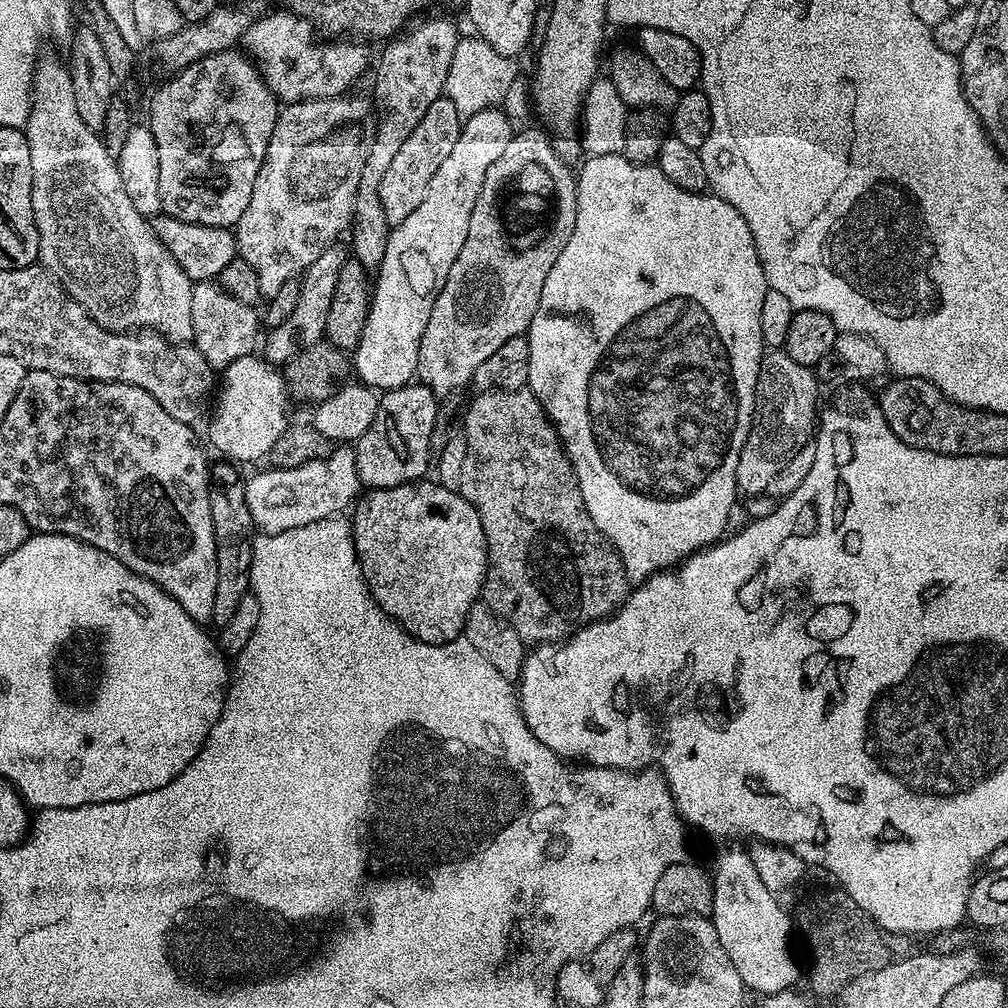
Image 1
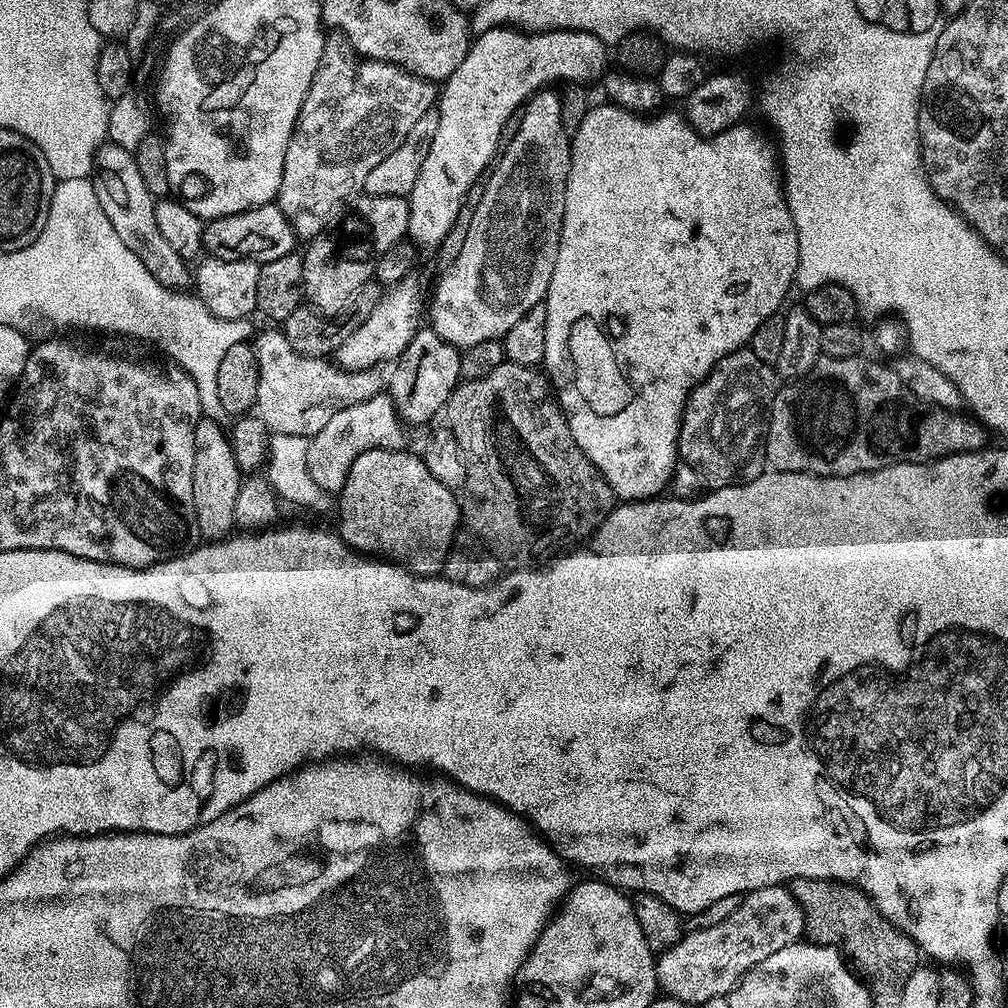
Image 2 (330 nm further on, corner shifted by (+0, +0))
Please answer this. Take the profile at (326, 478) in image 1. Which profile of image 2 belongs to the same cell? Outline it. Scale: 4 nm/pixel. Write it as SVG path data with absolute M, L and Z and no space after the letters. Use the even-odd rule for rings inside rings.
M381 394L366 402L358 402L358 406L346 406L346 410L338 410L318 434L309 439L310 476L318 482L318 486L331 494L339 493L346 482L346 474L350 474L350 466L358 454L366 454L366 450L381 448L382 450L401 450L408 440L406 425L396 412L391 396Z

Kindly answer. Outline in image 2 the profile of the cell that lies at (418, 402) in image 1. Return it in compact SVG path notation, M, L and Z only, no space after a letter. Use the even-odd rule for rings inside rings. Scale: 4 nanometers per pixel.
M431 326L421 327L401 356L391 365L392 376L387 377L386 392L391 396L397 414L405 425L424 424L445 411L457 384L461 383L461 349L444 340Z

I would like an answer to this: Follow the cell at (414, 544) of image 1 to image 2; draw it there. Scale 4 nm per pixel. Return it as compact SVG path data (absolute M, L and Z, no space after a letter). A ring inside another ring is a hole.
M375 448L354 458L350 474L346 474L346 482L338 493L338 534L349 548L361 554L379 554L416 576L435 576L443 569L444 560L457 539L456 527L462 524L462 504L453 489L442 486L442 482L426 470L423 459L417 453L415 456L408 451Z

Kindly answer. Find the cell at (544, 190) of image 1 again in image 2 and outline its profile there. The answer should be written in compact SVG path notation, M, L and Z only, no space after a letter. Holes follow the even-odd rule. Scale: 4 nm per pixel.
M541 90L528 97L523 107L522 126L511 133L512 141L503 145L494 167L487 173L486 194L482 194L482 202L478 202L474 210L466 242L462 242L462 254L439 273L440 281L432 296L430 326L458 349L503 338L526 310L545 303L554 262L558 262L564 195L572 161L570 137L562 130L561 93L552 91Z

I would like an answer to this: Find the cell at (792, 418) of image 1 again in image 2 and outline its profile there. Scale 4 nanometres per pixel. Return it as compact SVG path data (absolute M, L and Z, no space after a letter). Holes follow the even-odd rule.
M742 347L736 352L731 352L726 358L722 358L710 370L710 374L702 383L688 395L688 401L684 404L684 412L680 415L680 436L676 440L678 456L683 463L693 468L701 481L709 489L728 488L731 484L744 484L747 480L758 478L766 470L766 457L764 455L764 441L768 438L768 413L772 406L772 399L776 397L778 391L778 373L773 365L762 362L762 358L758 358L747 347Z

